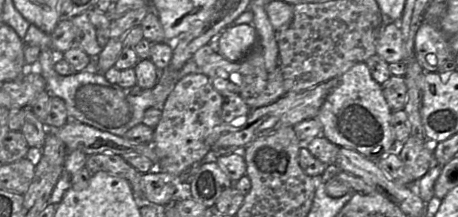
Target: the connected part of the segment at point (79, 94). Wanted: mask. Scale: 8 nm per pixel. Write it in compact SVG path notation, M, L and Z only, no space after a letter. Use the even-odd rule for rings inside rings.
M30 25L23 40L25 44L40 48L36 69L46 82L46 90L61 98L66 105L69 120L74 120L102 131L124 136L134 126L143 123L144 112L148 108L162 110L164 104L180 79L188 74L199 72L194 58L190 59L180 70L174 71L170 67L161 70L157 84L150 89L140 88L138 85L123 88L117 83L109 82L102 73L89 68L72 75L62 76L54 68L56 62L63 58L60 53L50 46L51 37L35 25Z

